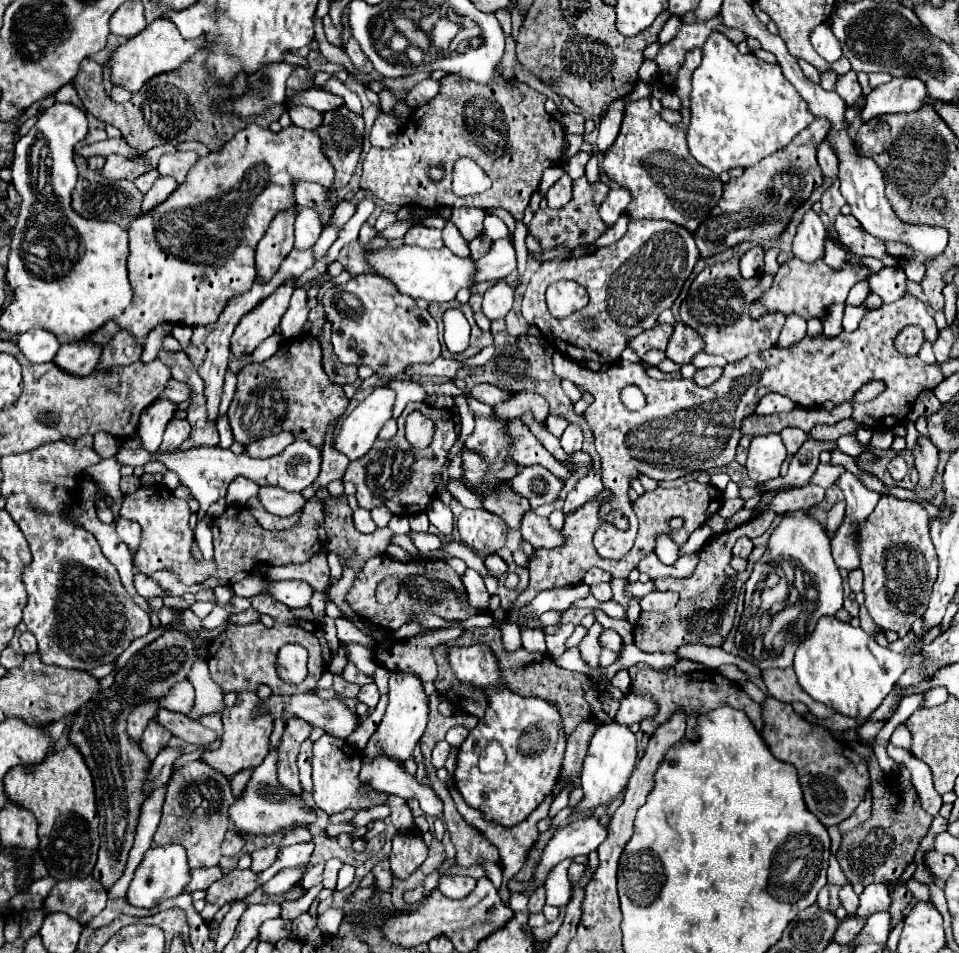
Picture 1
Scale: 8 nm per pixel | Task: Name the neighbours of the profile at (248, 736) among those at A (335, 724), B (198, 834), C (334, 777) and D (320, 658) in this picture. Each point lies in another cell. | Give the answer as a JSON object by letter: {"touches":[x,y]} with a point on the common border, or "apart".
{"A":{"touches":[266,710]},"B":{"touches":[215,767]},"C":"apart","D":{"touches":[246,691]}}

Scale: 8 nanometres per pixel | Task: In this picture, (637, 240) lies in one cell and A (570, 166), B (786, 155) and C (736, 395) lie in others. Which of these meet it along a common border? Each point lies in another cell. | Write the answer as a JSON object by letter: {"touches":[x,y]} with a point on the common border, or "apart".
{"A":"apart","B":{"touches":[696,245]},"C":{"touches":[569,356]}}

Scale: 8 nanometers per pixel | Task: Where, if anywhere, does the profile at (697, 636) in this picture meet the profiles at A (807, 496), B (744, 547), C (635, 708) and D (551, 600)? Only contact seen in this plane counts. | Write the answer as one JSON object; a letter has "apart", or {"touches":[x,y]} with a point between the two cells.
{"A":{"touches":[773,509]},"B":{"touches":[738,539]},"C":"apart","D":"apart"}

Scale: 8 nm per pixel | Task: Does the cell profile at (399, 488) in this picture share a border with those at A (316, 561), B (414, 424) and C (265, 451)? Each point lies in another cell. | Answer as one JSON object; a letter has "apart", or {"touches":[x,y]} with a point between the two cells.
{"A":"apart","B":{"touches":[405,429]},"C":"apart"}

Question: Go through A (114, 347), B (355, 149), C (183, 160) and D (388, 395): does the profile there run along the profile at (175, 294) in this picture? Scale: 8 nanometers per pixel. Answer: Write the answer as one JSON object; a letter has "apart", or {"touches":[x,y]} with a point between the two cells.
{"A":{"touches":[130,331]},"B":{"touches":[326,158]},"C":{"touches":[188,171]},"D":"apart"}

